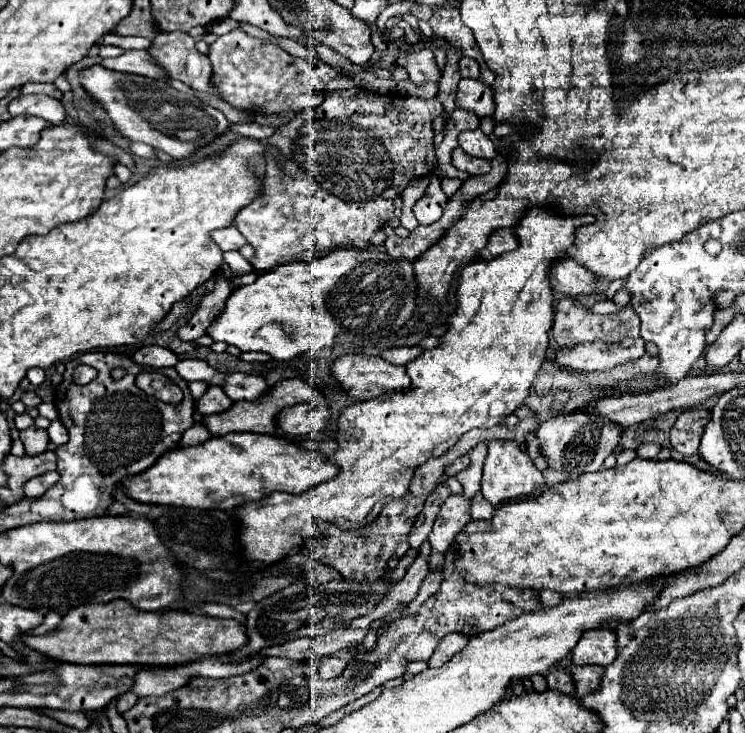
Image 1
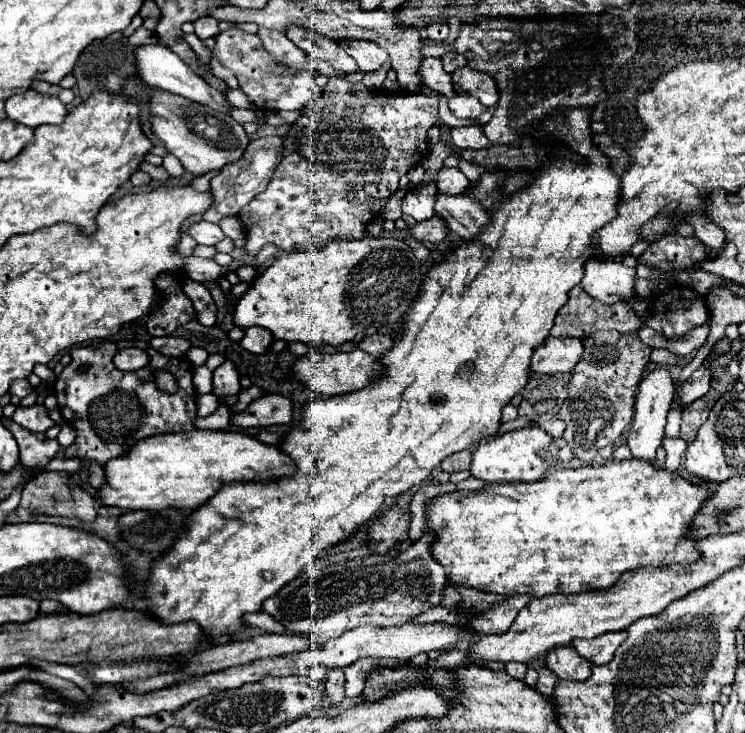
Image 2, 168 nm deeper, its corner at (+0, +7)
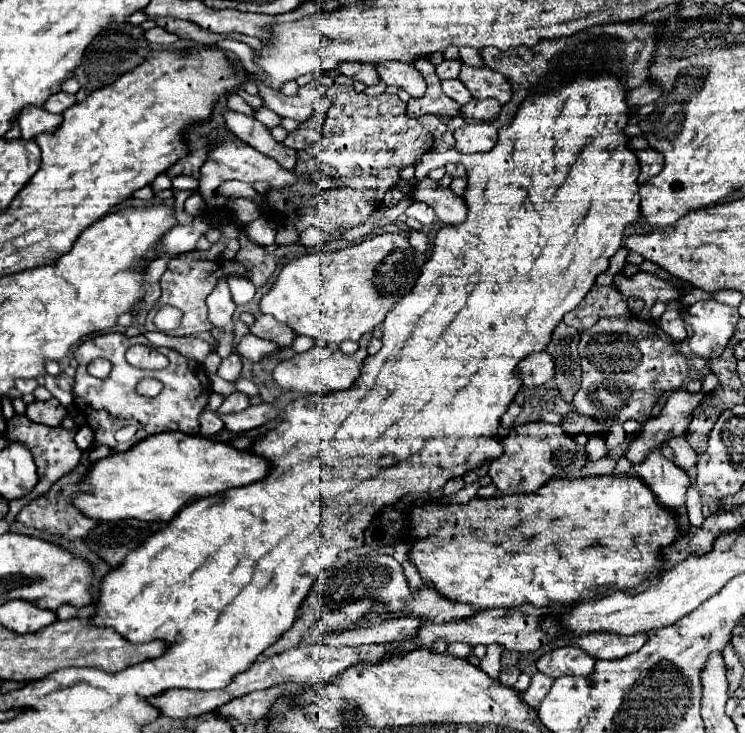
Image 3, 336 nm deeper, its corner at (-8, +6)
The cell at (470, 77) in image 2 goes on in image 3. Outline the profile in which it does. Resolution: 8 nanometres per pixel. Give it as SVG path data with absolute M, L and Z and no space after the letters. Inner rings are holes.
M461 66L459 80L465 82L473 98L495 98L499 104L507 104L511 100L511 84L505 76L491 68L471 68Z

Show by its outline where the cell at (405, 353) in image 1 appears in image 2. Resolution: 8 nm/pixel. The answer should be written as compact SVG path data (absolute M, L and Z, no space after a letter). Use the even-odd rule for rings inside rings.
M367 335L357 343L359 349L363 349L365 353L369 353L371 357L379 357L383 351L393 347L393 337L391 335Z

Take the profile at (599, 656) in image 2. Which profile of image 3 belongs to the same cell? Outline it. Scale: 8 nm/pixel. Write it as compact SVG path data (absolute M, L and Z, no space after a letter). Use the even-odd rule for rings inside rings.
M583 634L573 642L595 660L617 660L631 652L637 652L647 640L647 634L633 634L633 638L621 638L619 634Z

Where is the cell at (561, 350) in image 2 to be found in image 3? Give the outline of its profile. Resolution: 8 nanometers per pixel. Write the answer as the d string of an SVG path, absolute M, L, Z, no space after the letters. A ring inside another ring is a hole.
M537 352L531 354L529 358L525 358L525 362L521 362L521 366L517 368L523 374L523 386L541 386L549 380L553 380L555 376L555 364L553 364L553 356L547 352Z

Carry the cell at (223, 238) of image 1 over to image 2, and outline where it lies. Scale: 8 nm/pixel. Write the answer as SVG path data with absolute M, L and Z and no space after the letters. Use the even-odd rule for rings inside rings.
M197 221L193 223L187 231L181 231L181 235L191 235L197 243L201 245L215 245L217 241L221 241L225 235L223 231L219 229L219 225L215 223L207 223L207 221Z

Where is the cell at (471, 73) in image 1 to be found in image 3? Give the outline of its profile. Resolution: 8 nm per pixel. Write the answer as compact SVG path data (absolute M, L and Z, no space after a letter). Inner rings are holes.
M443 60L439 66L437 66L437 76L441 80L445 78L457 78L459 76L459 70L461 70L461 60Z

